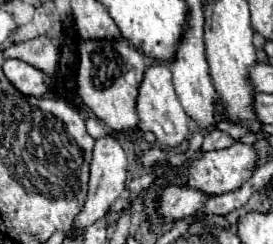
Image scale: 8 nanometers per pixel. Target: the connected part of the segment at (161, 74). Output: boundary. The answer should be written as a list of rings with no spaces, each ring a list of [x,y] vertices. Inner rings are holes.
[[[158,63],[146,69],[138,93],[138,115],[140,115],[140,129],[154,133],[158,143],[164,143],[170,149],[178,147],[188,137],[188,117],[178,101],[172,83],[172,71],[166,63]]]

